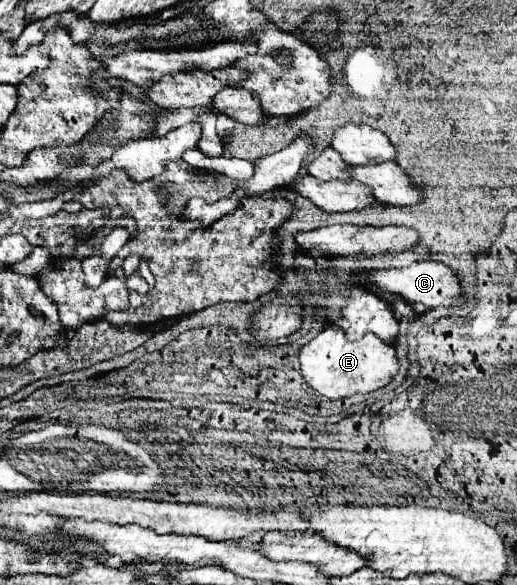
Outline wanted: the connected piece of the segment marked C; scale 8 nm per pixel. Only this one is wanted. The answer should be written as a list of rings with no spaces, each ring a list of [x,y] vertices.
[[[414,262],[404,268],[372,268],[372,270],[362,270],[360,274],[366,276],[366,280],[378,286],[382,292],[400,296],[408,304],[424,304],[426,308],[432,308],[432,306],[450,306],[450,304],[460,306],[464,302],[458,278],[448,266],[440,262]]]

